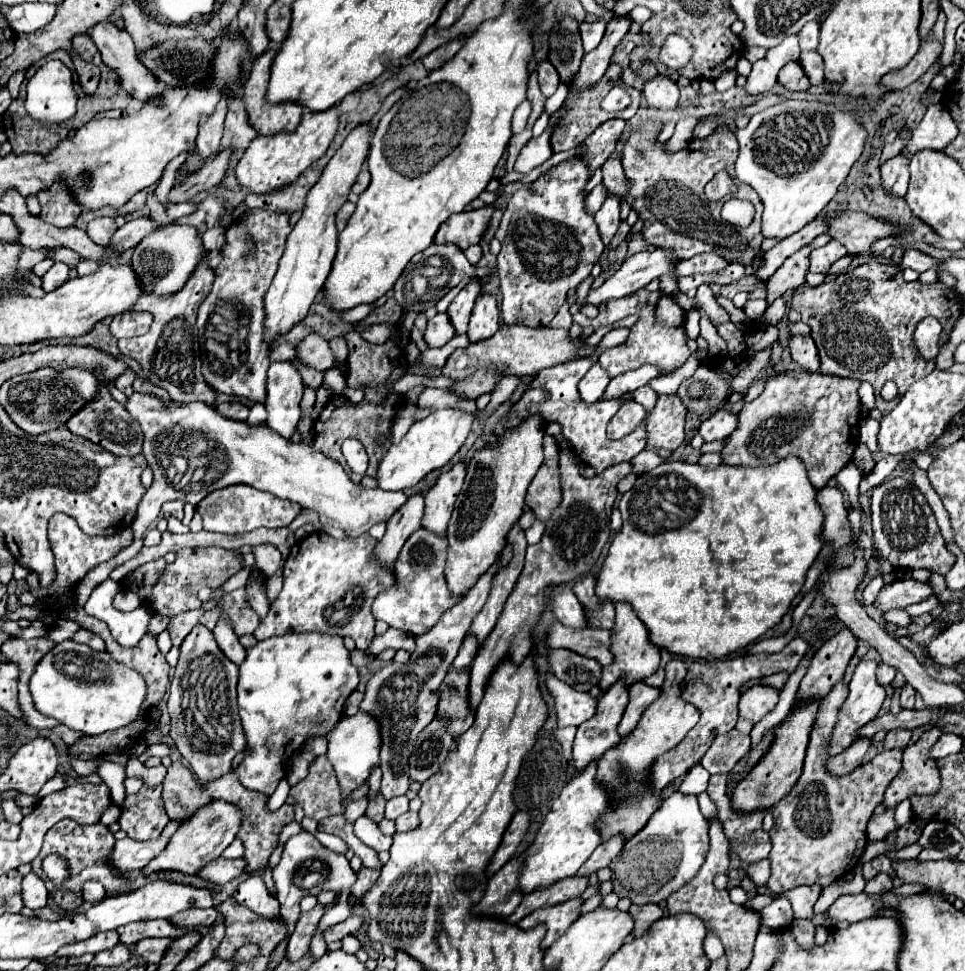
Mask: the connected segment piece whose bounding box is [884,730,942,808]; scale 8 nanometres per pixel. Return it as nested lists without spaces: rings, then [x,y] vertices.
[[[940,730],[922,734],[916,744],[910,744],[904,750],[902,770],[890,782],[884,794],[884,802],[888,808],[896,808],[902,800],[914,794],[934,794],[934,790],[938,790],[940,774],[934,766],[934,760],[928,760],[928,750],[934,746],[940,734]]]

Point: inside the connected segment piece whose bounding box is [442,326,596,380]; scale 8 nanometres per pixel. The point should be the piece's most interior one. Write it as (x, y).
(524, 351)

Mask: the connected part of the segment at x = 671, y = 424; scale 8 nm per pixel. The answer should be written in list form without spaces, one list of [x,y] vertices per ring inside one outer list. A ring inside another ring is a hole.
[[[660,396],[648,416],[648,444],[674,452],[684,440],[686,406],[674,396]]]

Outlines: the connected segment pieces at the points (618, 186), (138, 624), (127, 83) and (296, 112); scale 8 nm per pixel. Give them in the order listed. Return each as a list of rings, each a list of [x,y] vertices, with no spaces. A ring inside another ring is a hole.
[[[608,158],[602,164],[602,182],[606,190],[610,190],[616,196],[622,194],[622,190],[626,190],[626,176],[622,174],[622,166],[618,158]]]
[[[96,590],[92,592],[92,596],[88,598],[84,610],[90,616],[96,616],[100,620],[104,620],[112,632],[112,638],[124,646],[124,648],[134,648],[142,636],[146,634],[146,626],[148,620],[152,618],[152,610],[146,606],[140,606],[132,612],[118,612],[110,602],[96,602]]]
[[[102,22],[98,26],[94,26],[94,30],[90,30],[90,38],[94,40],[98,52],[102,54],[102,62],[106,66],[110,66],[116,74],[118,74],[118,84],[120,88],[132,96],[134,100],[140,100],[140,102],[148,102],[148,100],[160,100],[162,98],[162,92],[164,92],[164,86],[158,84],[158,80],[154,78],[154,74],[150,74],[136,58],[136,48],[134,48],[134,42],[130,38],[130,34],[126,30],[118,30],[112,22]]]
[[[268,50],[254,62],[250,78],[244,82],[244,106],[248,114],[250,126],[260,136],[274,136],[280,132],[294,132],[302,118],[302,106],[296,102],[284,102],[280,106],[268,106],[264,94],[270,80],[270,62],[274,58],[274,50]]]

